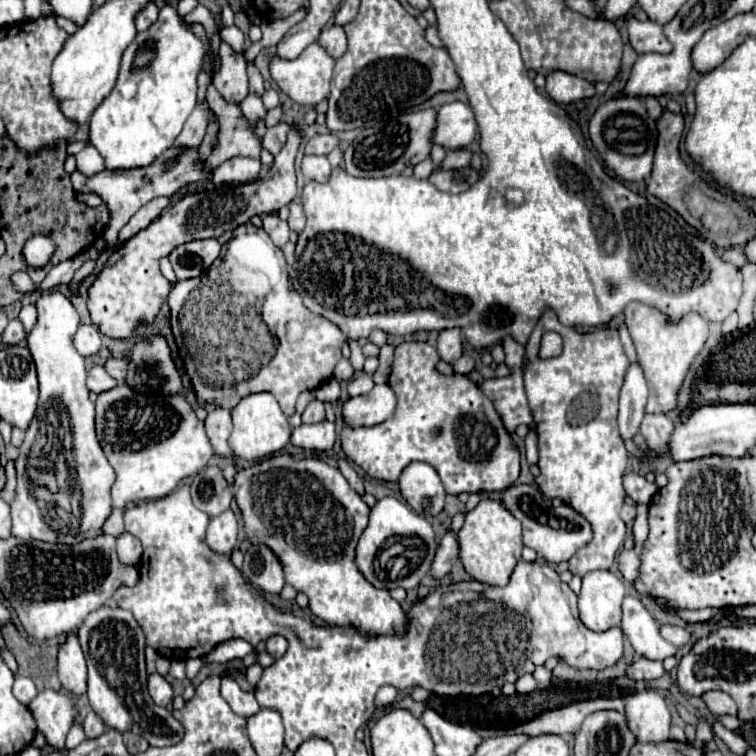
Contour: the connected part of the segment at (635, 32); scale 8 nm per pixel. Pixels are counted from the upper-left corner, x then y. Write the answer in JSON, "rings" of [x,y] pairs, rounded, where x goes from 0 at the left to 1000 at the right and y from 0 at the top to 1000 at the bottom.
{"rings":[[[840,22],[829,25],[832,54],[843,70],[888,70],[890,60],[877,46],[877,36],[861,25],[843,28]]]}

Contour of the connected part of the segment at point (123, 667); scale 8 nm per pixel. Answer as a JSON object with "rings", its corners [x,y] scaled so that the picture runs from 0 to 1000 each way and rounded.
{"rings":[[[131,803],[115,813],[104,829],[104,851],[115,869],[115,922],[123,938],[139,948],[142,962],[163,967],[179,967],[192,975],[200,988],[234,985],[245,962],[218,935],[202,930],[194,917],[192,890],[192,840],[176,811],[160,803]]]}

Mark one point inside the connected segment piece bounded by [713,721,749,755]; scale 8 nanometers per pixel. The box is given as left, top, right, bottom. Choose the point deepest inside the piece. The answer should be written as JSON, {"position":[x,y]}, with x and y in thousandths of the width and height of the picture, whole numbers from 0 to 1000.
{"position":[972,981]}

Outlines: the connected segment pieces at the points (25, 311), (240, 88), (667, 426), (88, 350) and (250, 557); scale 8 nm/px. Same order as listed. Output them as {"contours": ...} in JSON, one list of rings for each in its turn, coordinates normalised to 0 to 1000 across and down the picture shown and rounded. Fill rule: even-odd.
{"contours":[[[[30,403],[30,406],[28,406],[25,419],[28,419],[28,427],[33,430],[33,435],[36,435],[36,440],[38,440],[38,435],[41,435],[41,433],[46,430],[46,425],[49,425],[46,406],[44,406],[44,403]]],[[[292,57],[292,94],[282,102],[282,112],[298,128],[300,136],[319,136],[327,128],[327,97],[324,75]]],[[[853,549],[851,552],[848,575],[853,578],[861,594],[880,599],[888,573],[890,573],[890,557],[882,549]]],[[[107,430],[104,438],[99,440],[99,462],[110,472],[128,470],[134,462],[134,440],[128,430]]],[[[332,721],[327,726],[319,758],[327,771],[343,776],[351,784],[372,784],[377,774],[372,745],[351,721]]]]}

